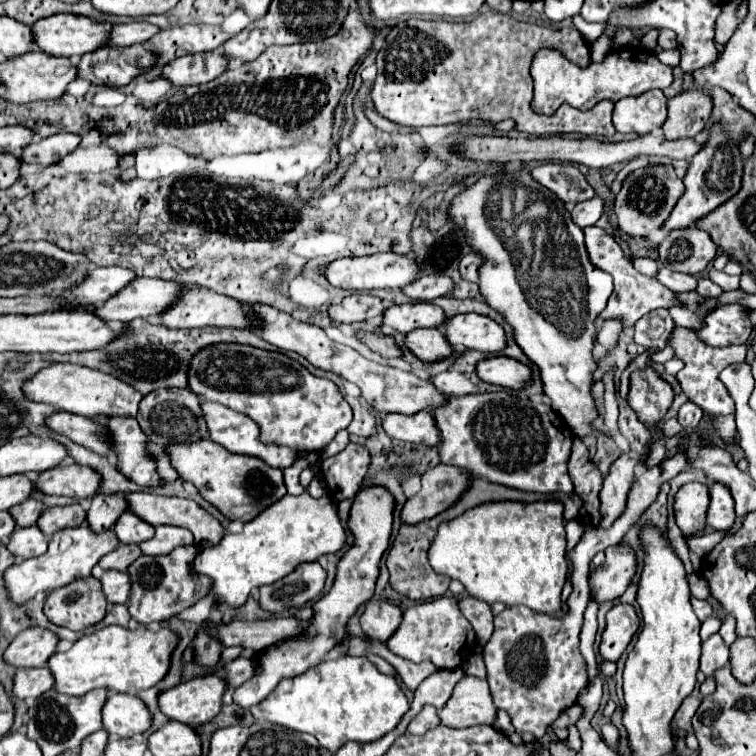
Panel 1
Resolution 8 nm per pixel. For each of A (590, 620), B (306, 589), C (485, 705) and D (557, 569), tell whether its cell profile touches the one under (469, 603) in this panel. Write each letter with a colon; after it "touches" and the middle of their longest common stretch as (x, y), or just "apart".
A: apart
B: apart
C: apart
D: touches (477, 598)

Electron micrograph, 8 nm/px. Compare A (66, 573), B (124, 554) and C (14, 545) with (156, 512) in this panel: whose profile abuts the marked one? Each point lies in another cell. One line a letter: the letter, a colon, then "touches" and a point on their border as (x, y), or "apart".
A: apart
B: apart
C: apart

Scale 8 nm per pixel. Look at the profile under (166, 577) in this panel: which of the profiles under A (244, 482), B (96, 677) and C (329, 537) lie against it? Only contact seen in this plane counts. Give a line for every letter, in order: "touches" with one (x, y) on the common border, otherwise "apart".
A: apart
B: touches (152, 624)
C: touches (200, 575)

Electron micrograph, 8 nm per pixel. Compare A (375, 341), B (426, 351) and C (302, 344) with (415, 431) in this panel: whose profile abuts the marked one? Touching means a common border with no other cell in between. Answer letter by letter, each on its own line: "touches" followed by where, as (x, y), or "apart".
A: apart
B: apart
C: touches (406, 413)

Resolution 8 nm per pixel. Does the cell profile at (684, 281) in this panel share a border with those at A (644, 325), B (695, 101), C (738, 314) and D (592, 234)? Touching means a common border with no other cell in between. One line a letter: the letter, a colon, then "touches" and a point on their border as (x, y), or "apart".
A: apart
B: apart
C: apart
D: touches (664, 285)

